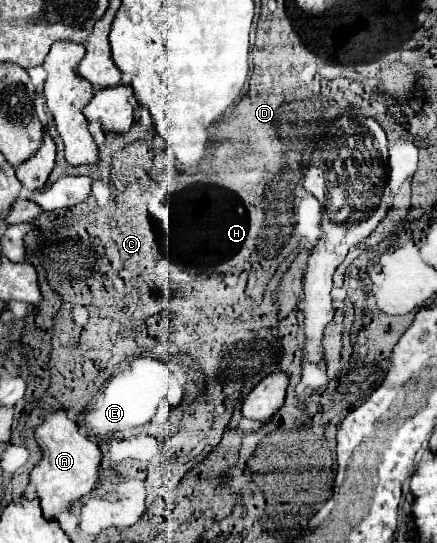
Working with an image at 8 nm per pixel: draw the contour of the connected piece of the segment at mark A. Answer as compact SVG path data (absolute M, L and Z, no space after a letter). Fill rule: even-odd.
M64 408L52 410L44 416L42 424L34 428L34 440L42 452L42 458L32 468L30 482L38 494L46 518L56 518L62 508L68 508L70 502L80 500L98 484L98 466L102 452L98 444L90 442L90 438L80 432L78 424L68 418Z

